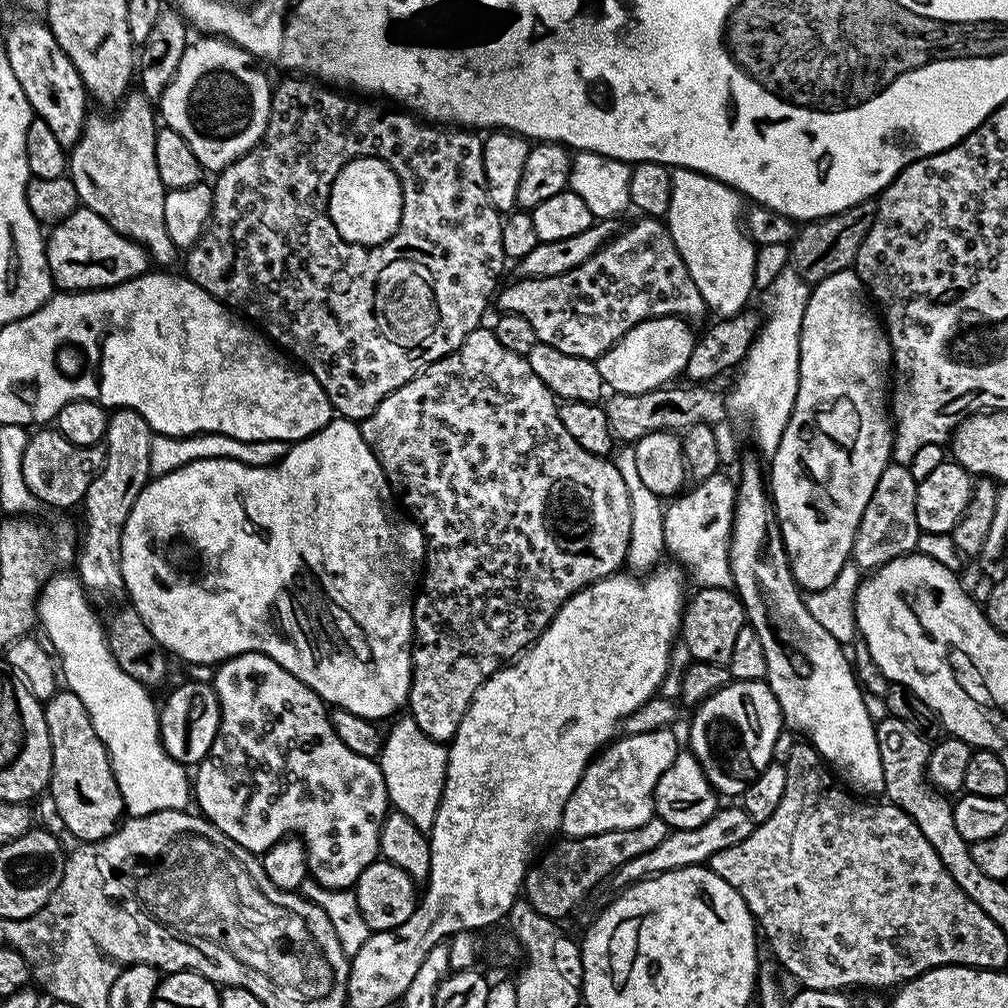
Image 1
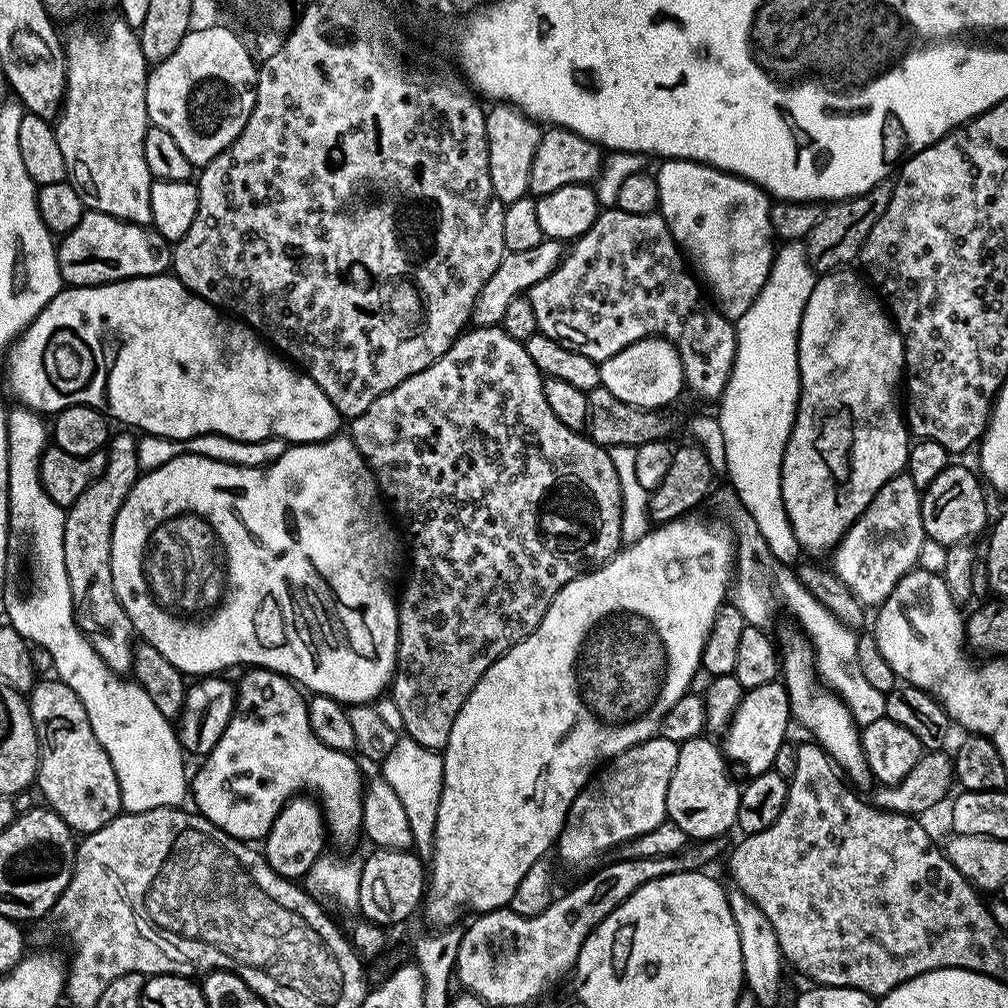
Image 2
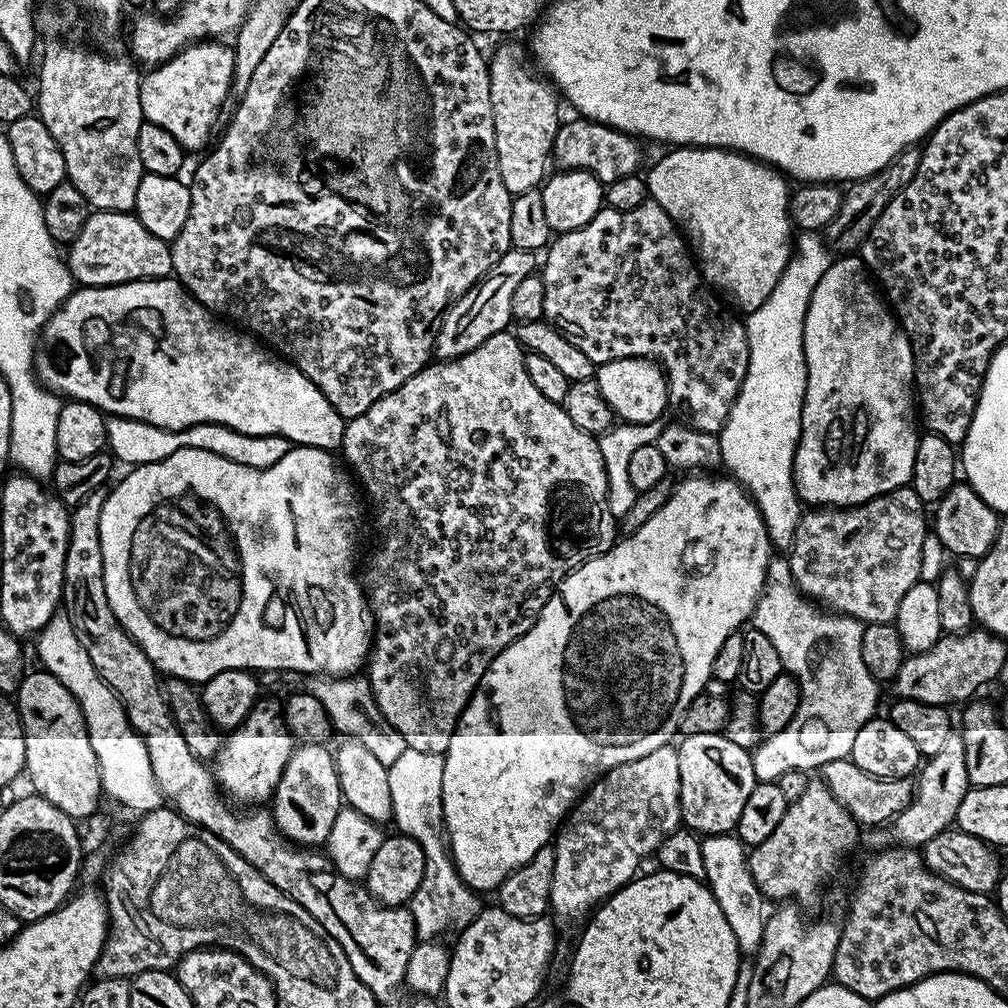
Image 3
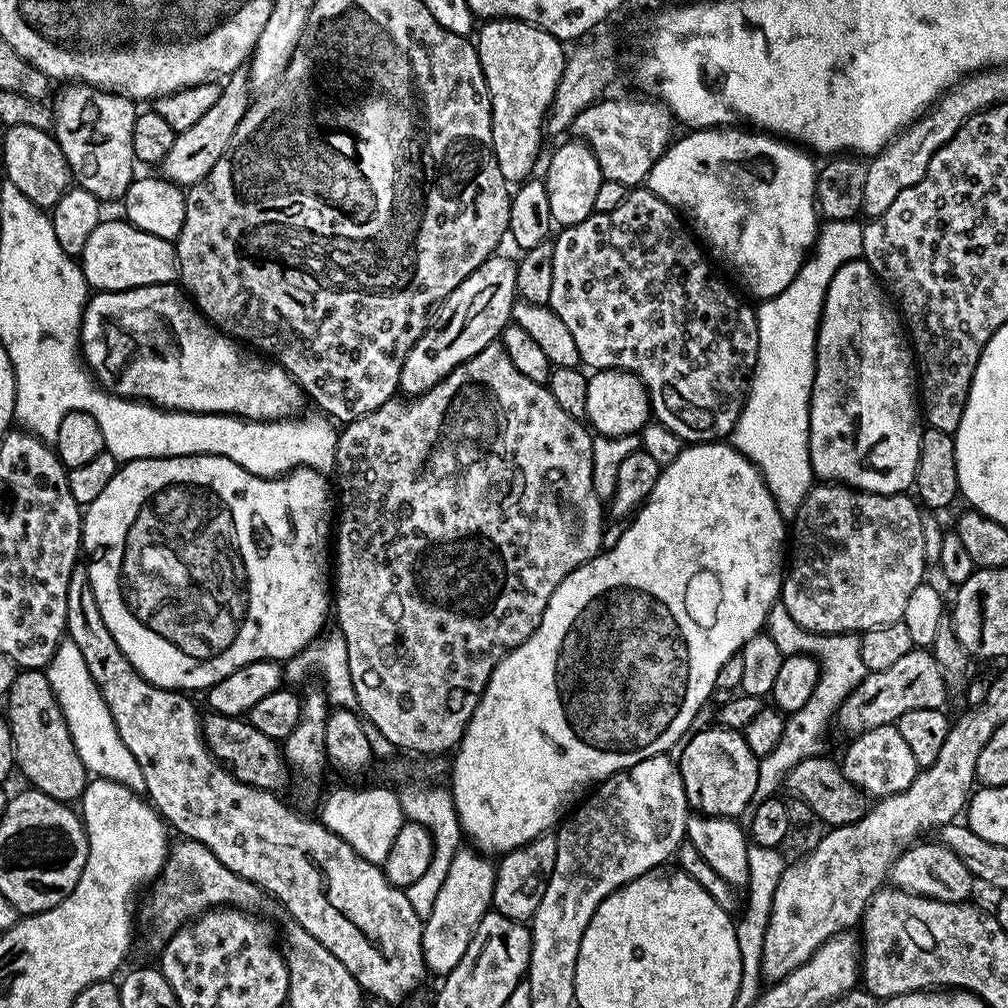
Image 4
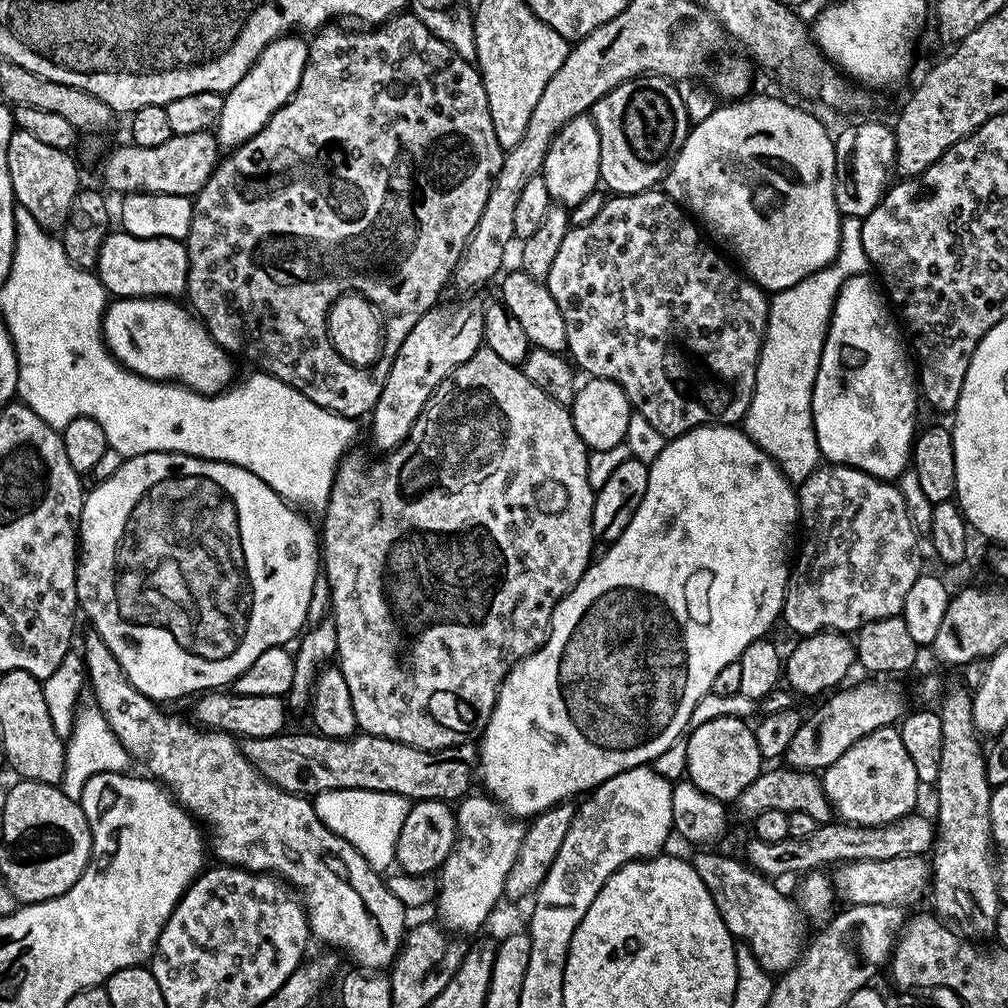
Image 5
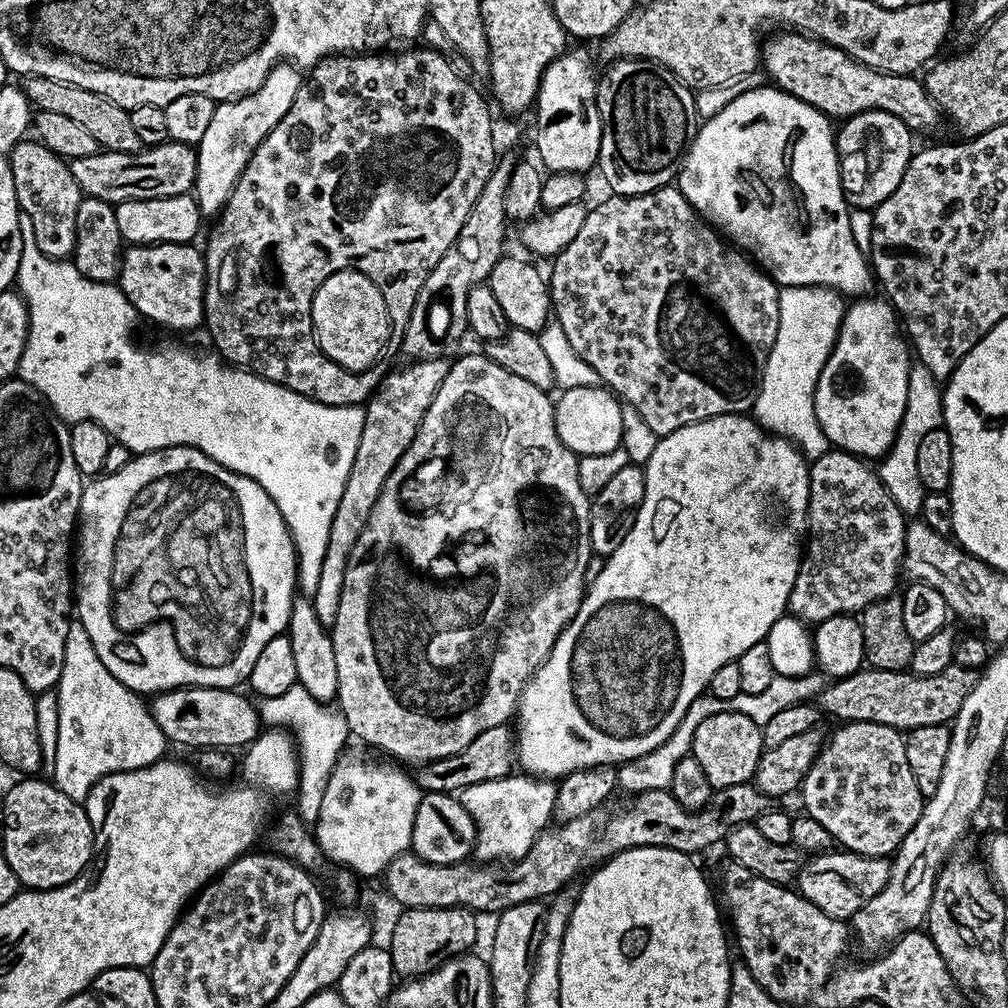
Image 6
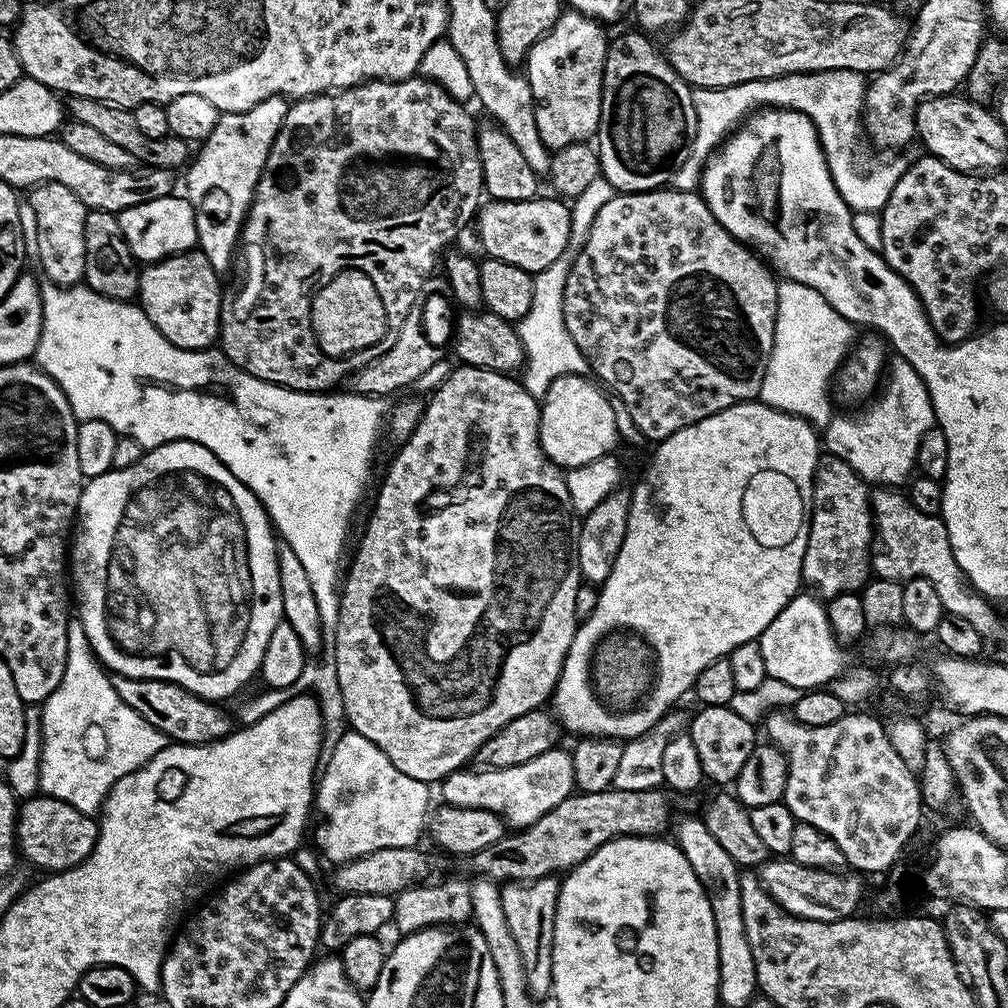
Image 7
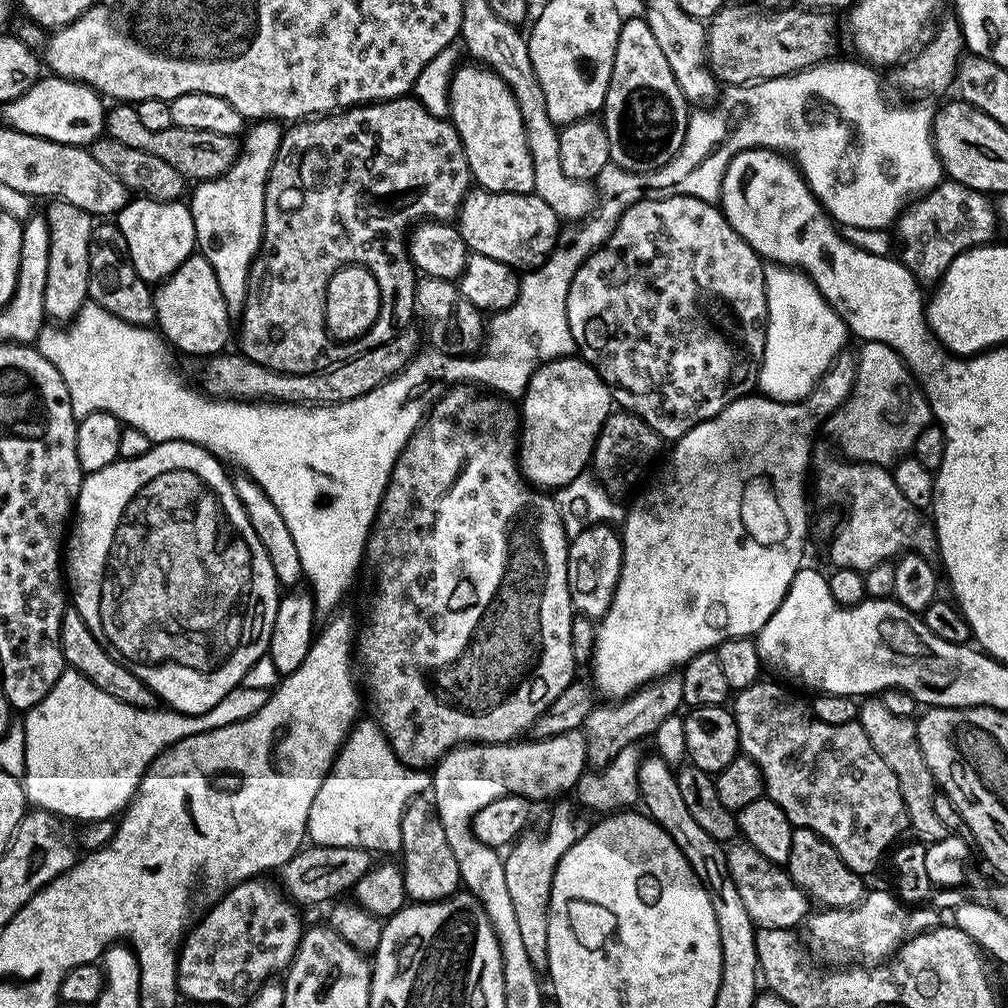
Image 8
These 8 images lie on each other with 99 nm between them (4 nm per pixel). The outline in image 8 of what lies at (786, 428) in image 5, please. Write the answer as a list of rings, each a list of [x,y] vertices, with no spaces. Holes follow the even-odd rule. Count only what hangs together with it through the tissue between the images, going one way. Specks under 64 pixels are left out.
[[[772,264],[765,267],[764,281],[768,314],[758,388],[770,400],[799,404],[807,401],[836,357],[845,351],[850,333],[844,319],[824,301],[824,295],[803,272]]]

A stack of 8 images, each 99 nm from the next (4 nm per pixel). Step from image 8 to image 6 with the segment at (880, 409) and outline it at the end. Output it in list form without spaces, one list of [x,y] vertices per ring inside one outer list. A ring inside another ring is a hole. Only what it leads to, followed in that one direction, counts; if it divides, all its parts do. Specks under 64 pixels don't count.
[[[913,363],[908,383],[906,414],[902,414],[902,422],[890,450],[878,464],[882,486],[886,486],[890,498],[894,498],[894,502],[903,510],[905,517],[919,517],[926,495],[922,478],[918,478],[918,445],[922,442],[922,438],[926,438],[926,434],[930,434],[930,430],[941,427],[943,422],[944,397],[941,381],[936,380],[934,374],[930,374],[930,370],[926,370],[924,364]]]

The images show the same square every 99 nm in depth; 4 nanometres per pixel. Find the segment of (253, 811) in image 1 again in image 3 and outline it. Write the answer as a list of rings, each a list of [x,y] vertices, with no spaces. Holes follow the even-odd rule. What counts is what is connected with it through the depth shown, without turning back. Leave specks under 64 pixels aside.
[[[267,698],[257,700],[248,717],[231,729],[220,745],[214,775],[221,793],[237,805],[260,806],[263,800],[271,801],[284,767],[290,762],[293,747],[294,737],[284,724],[281,705]]]

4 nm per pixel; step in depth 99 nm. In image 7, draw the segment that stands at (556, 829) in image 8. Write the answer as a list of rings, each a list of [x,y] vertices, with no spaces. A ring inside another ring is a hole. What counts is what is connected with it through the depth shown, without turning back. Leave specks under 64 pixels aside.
[[[543,876],[527,882],[508,882],[500,890],[510,934],[514,934],[514,942],[518,942],[518,951],[522,954],[522,970],[526,970],[528,988],[537,998],[543,998],[544,995],[547,997],[552,991],[554,918],[560,885],[561,881],[556,876]]]

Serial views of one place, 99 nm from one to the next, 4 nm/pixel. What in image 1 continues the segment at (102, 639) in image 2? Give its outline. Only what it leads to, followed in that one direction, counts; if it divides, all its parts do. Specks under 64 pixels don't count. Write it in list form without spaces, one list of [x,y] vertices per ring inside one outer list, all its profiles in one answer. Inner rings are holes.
[[[122,408],[109,415],[108,429],[102,441],[104,464],[94,482],[90,482],[82,501],[84,537],[79,537],[78,555],[74,561],[75,575],[89,597],[116,600],[125,595],[124,579],[120,573],[122,530],[138,494],[142,494],[152,476],[150,446],[153,435],[146,418],[134,410]]]

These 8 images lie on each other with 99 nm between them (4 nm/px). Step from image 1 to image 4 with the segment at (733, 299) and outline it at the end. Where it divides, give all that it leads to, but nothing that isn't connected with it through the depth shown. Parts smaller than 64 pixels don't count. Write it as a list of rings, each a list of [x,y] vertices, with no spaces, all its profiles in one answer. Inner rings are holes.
[[[725,126],[692,130],[687,134],[689,136],[681,140],[679,137],[669,144],[658,162],[654,162],[646,181],[648,191],[680,213],[699,243],[713,257],[716,255],[736,275],[737,282],[750,295],[757,296],[757,301],[763,302],[782,294],[782,290],[794,282],[816,243],[818,164],[811,160],[813,157],[803,147],[759,130]]]

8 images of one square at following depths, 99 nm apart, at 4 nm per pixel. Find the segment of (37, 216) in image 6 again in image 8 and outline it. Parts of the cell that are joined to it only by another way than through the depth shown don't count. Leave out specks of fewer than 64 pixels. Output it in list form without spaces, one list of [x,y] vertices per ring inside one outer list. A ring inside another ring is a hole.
[[[65,200],[49,203],[46,219],[50,230],[50,254],[46,262],[46,306],[44,315],[52,322],[70,322],[88,300],[90,242],[94,218],[86,210]]]

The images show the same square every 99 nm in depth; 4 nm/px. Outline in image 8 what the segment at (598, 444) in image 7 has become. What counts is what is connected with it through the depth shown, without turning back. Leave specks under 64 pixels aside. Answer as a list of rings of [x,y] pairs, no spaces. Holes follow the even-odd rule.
[[[575,355],[561,356],[559,360],[549,360],[532,375],[522,403],[518,408],[522,421],[522,431],[518,437],[518,463],[523,479],[540,490],[566,486],[566,482],[578,478],[589,467],[592,448],[606,418],[613,411],[614,401],[608,385],[586,361]]]

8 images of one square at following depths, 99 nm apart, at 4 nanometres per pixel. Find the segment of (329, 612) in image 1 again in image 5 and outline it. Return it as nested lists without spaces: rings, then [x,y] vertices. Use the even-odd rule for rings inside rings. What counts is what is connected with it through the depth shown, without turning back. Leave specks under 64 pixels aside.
[[[147,452],[141,456],[127,457],[118,471],[110,474],[110,478],[99,481],[95,487],[96,489],[93,492],[91,489],[85,495],[84,509],[80,515],[80,527],[78,529],[78,563],[76,565],[78,608],[81,613],[85,612],[88,615],[88,620],[92,623],[91,631],[100,636],[102,642],[106,642],[106,646],[110,648],[110,654],[114,654],[114,658],[118,660],[118,666],[122,666],[126,678],[130,678],[130,682],[139,692],[146,694],[151,700],[165,702],[164,700],[176,700],[179,696],[188,696],[191,692],[203,694],[209,690],[223,689],[225,686],[231,685],[232,681],[238,679],[246,670],[250,670],[250,666],[254,666],[258,654],[266,654],[266,650],[287,645],[289,643],[287,640],[293,639],[292,641],[295,641],[301,635],[302,629],[308,624],[307,606],[310,603],[311,590],[314,589],[314,580],[322,566],[322,550],[318,545],[318,532],[317,529],[316,532],[312,529],[312,524],[304,517],[307,515],[303,511],[297,510],[288,501],[283,500],[274,489],[266,486],[266,482],[262,482],[262,478],[258,478],[242,466],[234,466],[221,460],[203,460],[197,456],[187,456],[181,452]]]

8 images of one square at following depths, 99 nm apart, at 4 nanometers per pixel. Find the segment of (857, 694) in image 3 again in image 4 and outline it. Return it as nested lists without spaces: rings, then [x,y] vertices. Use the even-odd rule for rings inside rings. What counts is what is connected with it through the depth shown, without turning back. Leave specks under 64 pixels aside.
[[[777,602],[770,610],[766,625],[766,635],[774,642],[774,646],[778,646],[778,650],[784,657],[807,654],[809,656],[815,656],[816,663],[820,665],[820,677],[814,686],[814,692],[810,694],[810,702],[806,702],[806,706],[802,706],[802,710],[791,713],[785,719],[782,738],[778,738],[774,760],[780,763],[781,773],[787,774],[790,770],[794,770],[794,766],[798,766],[800,760],[810,758],[821,751],[820,735],[827,730],[828,724],[830,728],[835,714],[842,706],[844,699],[864,681],[864,677],[868,675],[869,671],[868,667],[862,662],[859,635],[850,632],[829,632],[827,634],[822,632],[808,632],[802,626],[798,626],[798,622],[794,622],[794,618],[790,618],[790,614],[783,602]]]

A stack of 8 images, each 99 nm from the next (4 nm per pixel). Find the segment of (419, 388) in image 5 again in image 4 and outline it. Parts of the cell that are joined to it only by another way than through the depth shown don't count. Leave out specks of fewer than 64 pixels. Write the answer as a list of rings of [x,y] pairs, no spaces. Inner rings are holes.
[[[493,254],[489,260],[482,262],[470,278],[466,278],[435,309],[428,329],[414,342],[410,354],[402,364],[399,391],[405,397],[415,398],[428,392],[446,374],[462,362],[474,358],[478,350],[497,343],[500,333],[512,318],[512,306],[516,303],[516,260]]]

